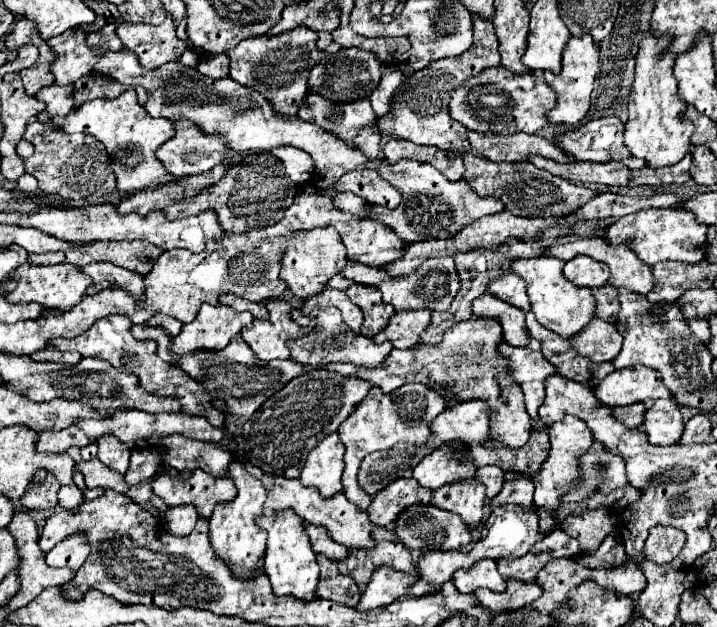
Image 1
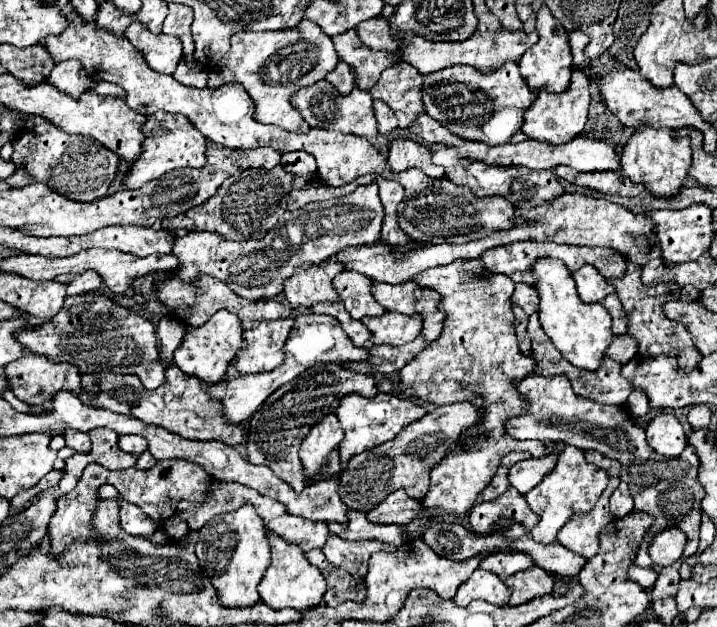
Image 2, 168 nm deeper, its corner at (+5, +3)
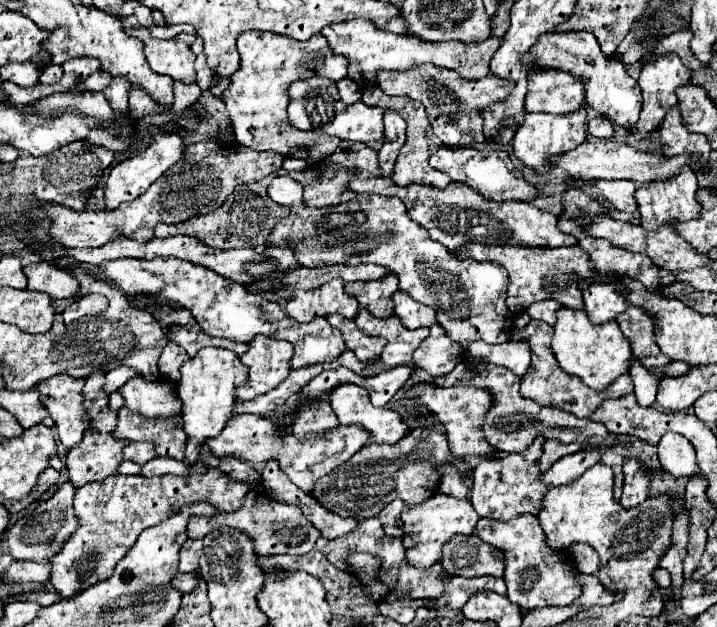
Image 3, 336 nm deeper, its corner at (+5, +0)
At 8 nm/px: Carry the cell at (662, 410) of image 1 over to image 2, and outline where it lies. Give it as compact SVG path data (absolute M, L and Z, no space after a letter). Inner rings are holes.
M668 413L656 415L650 421L650 425L646 427L646 437L648 437L648 445L656 453L666 455L668 459L678 457L684 451L684 447L688 445L686 433L684 433L680 421Z

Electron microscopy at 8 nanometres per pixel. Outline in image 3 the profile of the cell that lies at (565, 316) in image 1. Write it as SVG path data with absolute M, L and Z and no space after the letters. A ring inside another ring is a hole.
M562 306L556 312L556 324L552 328L552 352L560 368L568 374L580 376L586 386L594 390L604 390L620 374L628 372L628 358L632 356L632 350L614 320L596 326L588 320L584 310L572 310Z

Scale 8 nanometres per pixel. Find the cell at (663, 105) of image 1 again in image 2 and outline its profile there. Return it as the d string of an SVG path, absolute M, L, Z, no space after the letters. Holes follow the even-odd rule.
M640 127L636 135L628 139L622 153L622 171L630 177L632 183L644 183L646 189L654 197L670 199L680 193L684 187L684 179L688 175L688 167L692 163L690 139L674 139L672 129L654 129L654 127Z

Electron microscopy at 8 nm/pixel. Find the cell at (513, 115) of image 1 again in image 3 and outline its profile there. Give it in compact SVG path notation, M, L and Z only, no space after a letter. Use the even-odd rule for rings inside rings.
M420 66L420 70L406 70L406 72L384 72L378 78L378 86L390 96L410 96L424 104L426 114L430 118L434 134L442 140L444 146L470 146L474 142L492 142L484 134L484 118L482 108L504 100L514 88L516 82L504 80L498 76L488 76L484 80L464 80L460 74L448 68L438 66Z

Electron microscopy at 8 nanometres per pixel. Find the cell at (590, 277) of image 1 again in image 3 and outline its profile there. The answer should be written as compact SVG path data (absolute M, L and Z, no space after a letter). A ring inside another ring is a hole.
M594 282L582 290L582 298L584 298L584 310L594 324L614 320L628 306L626 298L618 294L612 284L608 286Z

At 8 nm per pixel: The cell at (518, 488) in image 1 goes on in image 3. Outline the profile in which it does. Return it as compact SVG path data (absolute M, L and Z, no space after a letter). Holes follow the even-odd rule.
M522 514L512 520L488 520L480 518L476 524L476 534L488 544L500 544L506 556L504 580L508 586L508 600L524 610L544 608L544 606L568 606L576 596L580 596L580 584L576 582L576 566L566 560L560 552L554 552L544 542L544 530L532 514Z

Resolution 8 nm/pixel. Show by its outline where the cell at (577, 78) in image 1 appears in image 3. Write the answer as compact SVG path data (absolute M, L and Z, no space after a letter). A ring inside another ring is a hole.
M580 106L576 112L570 114L526 114L524 124L520 124L520 130L516 130L516 136L512 140L514 154L534 170L548 170L548 156L564 154L586 140L584 122L586 106Z

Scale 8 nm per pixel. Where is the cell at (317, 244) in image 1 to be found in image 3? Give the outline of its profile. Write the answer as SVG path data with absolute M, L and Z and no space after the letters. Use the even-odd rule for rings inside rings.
M334 278L314 290L296 290L286 302L286 312L296 322L310 322L314 316L340 312L344 318L354 318L358 302L344 290L344 280Z

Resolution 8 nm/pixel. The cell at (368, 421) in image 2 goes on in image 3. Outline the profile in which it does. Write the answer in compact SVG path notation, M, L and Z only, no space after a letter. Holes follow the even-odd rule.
M354 384L336 386L336 390L330 394L330 404L340 424L356 424L368 430L368 444L396 444L410 430L406 420L396 410L372 406L368 392Z

